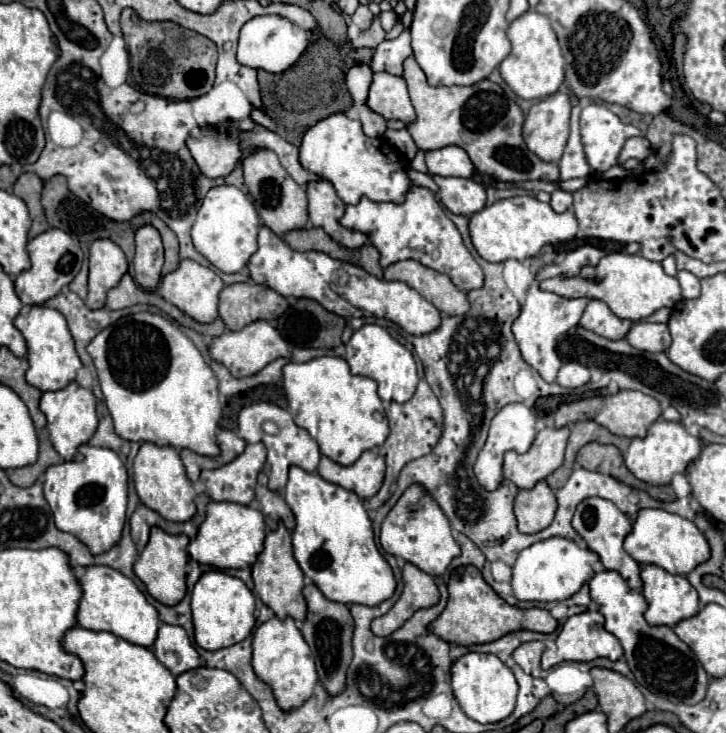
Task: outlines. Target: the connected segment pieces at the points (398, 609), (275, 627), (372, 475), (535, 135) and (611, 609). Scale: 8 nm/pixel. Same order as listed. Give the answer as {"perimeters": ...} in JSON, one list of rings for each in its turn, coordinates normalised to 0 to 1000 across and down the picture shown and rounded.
{"perimeters":[[[[569,769],[555,772],[555,810],[544,827],[511,849],[517,868],[539,868],[558,846],[563,846],[577,829],[591,829],[605,821],[605,805],[591,783]]],[[[373,843],[348,862],[346,906],[348,906],[354,925],[362,928],[368,936],[373,936],[382,963],[390,971],[401,971],[417,963],[428,952],[431,939],[437,933],[434,900],[428,900],[428,887],[423,884],[423,876],[417,873],[404,843],[393,843],[393,846]]],[[[500,617],[497,625],[483,636],[470,636],[456,625],[445,622],[437,647],[450,658],[459,658],[475,668],[489,671],[497,682],[508,682],[525,666],[530,649],[528,625],[519,617]]],[[[764,126],[740,142],[723,158],[720,188],[726,202],[748,221],[767,221],[784,186],[787,139],[781,126]]],[[[831,778],[820,783],[811,794],[814,816],[825,824],[825,835],[833,840],[833,857],[842,862],[861,887],[861,900],[875,922],[875,928],[894,939],[902,950],[910,950],[921,958],[938,958],[938,960],[963,960],[968,955],[977,922],[971,920],[971,911],[960,900],[960,895],[952,889],[952,884],[930,868],[927,857],[921,854],[894,854],[888,849],[888,832],[891,819],[886,810],[869,805],[864,794],[844,778]]]]}

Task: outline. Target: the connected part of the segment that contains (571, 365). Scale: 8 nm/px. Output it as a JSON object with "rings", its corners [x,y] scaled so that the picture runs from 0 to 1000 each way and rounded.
{"rings":[[[781,494],[770,505],[767,524],[775,529],[798,529],[798,527],[806,527],[811,516],[814,516],[811,502],[803,502],[800,497],[792,497],[792,494]]]}

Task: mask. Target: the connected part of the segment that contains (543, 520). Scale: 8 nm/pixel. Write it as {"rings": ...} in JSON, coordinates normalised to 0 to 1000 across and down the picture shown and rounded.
{"rings":[[[745,655],[731,668],[715,668],[709,679],[712,718],[720,729],[737,729],[753,720],[767,698],[767,679],[762,668]]]}

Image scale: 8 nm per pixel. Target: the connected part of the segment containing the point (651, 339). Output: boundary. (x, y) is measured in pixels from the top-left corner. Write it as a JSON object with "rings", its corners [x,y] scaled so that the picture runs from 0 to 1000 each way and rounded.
{"rings":[[[877,439],[864,461],[872,475],[880,475],[886,480],[919,480],[924,472],[924,456],[919,442],[897,442],[897,439]]]}

